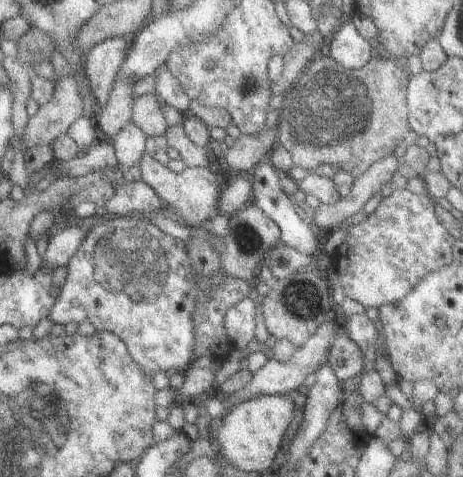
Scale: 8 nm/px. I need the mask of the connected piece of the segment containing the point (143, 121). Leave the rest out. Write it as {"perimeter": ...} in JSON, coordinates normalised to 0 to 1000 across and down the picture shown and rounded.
{"perimeter":[[[328,193],[307,197],[294,205],[283,224],[283,249],[320,285],[350,285],[359,262],[348,216],[339,199]]]}

